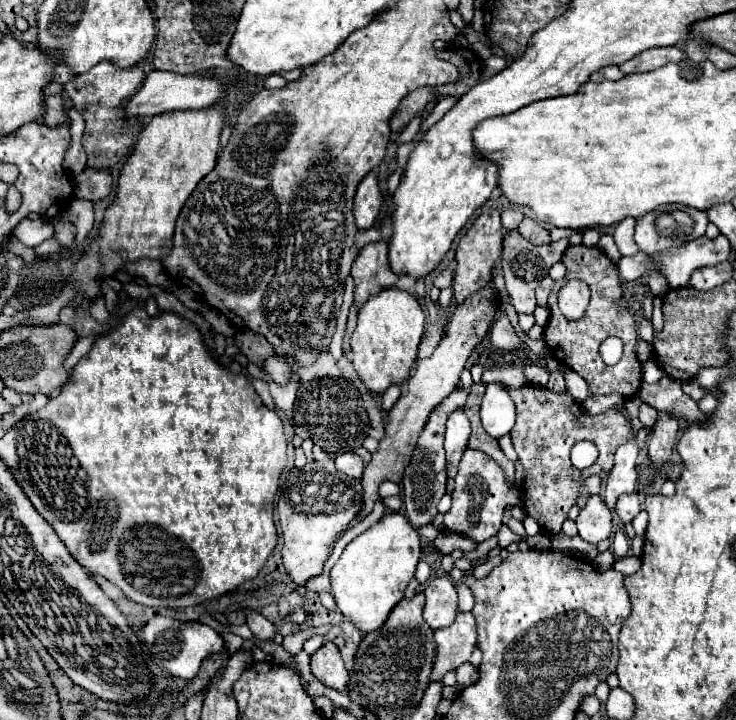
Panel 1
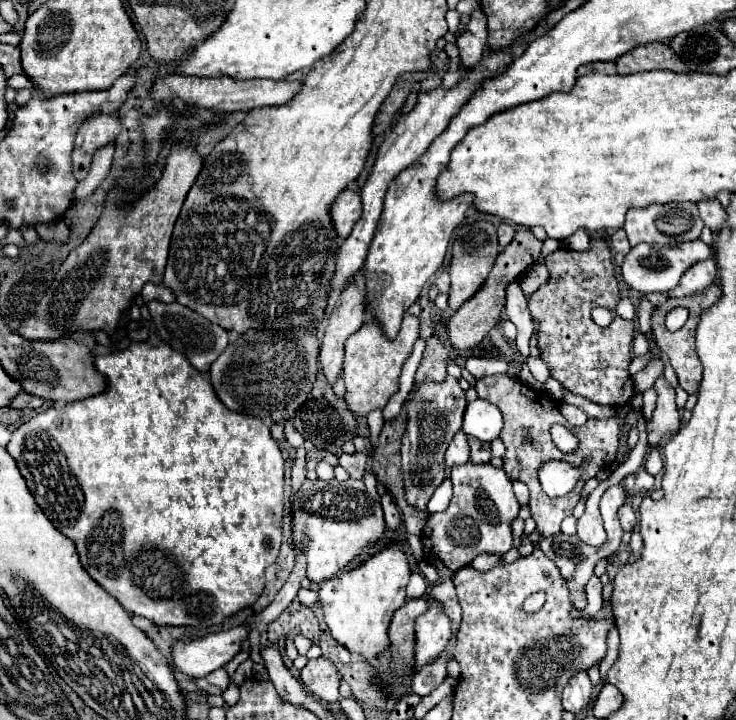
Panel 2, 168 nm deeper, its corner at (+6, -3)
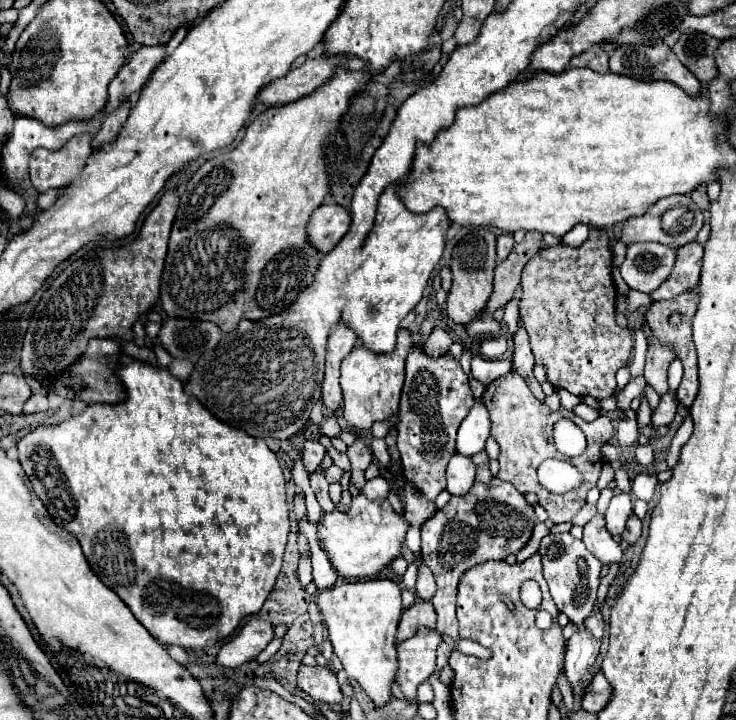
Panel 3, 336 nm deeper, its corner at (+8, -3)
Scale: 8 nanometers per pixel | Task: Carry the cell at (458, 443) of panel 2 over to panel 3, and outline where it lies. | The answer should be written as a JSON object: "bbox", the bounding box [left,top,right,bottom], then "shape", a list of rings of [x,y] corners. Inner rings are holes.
{"bbox":[447,453,475,495],"shape":[[[455,453],[447,465],[447,491],[451,495],[467,495],[475,483],[475,465],[469,457]]]}

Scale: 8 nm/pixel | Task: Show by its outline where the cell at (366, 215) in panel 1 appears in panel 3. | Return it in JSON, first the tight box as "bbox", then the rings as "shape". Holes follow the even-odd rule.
{"bbox":[307,203,351,253],"shape":[[[335,203],[321,205],[309,219],[307,241],[319,253],[327,253],[341,241],[349,225],[351,225],[351,215],[347,209]]]}

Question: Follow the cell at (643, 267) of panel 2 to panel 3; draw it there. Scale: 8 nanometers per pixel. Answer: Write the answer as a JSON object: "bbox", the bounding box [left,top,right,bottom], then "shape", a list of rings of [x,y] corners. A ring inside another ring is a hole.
{"bbox":[621,243,675,293],"shape":[[[631,243],[621,265],[623,281],[637,291],[653,293],[671,273],[675,249],[661,243]]]}

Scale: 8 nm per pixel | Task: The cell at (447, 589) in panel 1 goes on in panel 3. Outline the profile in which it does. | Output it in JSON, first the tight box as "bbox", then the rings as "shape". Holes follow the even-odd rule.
{"bbox":[397,627,441,703],"shape":[[[421,627],[417,635],[397,643],[399,653],[399,687],[407,687],[407,701],[417,703],[417,687],[435,673],[435,649],[441,643],[441,635],[435,629]]]}

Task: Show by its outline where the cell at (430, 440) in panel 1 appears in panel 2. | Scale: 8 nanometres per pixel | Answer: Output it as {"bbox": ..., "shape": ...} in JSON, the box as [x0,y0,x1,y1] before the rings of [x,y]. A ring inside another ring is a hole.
{"bbox":[401,377,465,511],"shape":[[[449,377],[443,383],[425,381],[421,387],[413,393],[413,401],[409,403],[409,421],[407,421],[407,433],[405,433],[405,447],[401,455],[401,469],[405,479],[405,499],[411,507],[425,511],[427,501],[433,491],[443,483],[445,479],[445,461],[443,453],[447,445],[451,443],[453,435],[462,428],[463,411],[465,411],[465,391],[459,387],[455,377]]]}

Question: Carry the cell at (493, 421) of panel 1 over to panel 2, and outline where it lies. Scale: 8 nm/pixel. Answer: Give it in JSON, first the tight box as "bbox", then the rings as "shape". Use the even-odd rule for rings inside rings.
{"bbox":[463,399,503,441],"shape":[[[475,399],[473,403],[467,405],[463,419],[465,435],[477,437],[479,441],[493,441],[499,437],[501,427],[503,427],[501,411],[487,399]]]}

